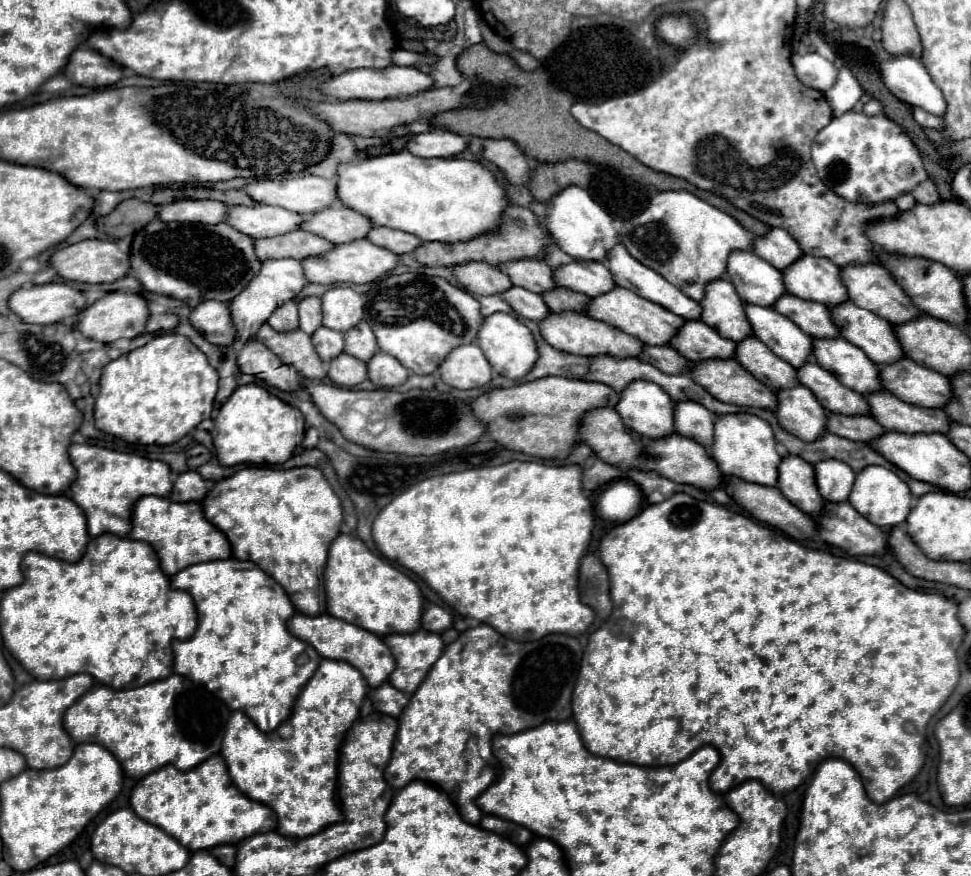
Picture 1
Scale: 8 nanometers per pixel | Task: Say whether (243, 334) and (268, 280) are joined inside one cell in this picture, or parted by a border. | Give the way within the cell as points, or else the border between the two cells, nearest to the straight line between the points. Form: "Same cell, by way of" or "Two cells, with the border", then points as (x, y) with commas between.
Same cell, by way of (251, 307)

